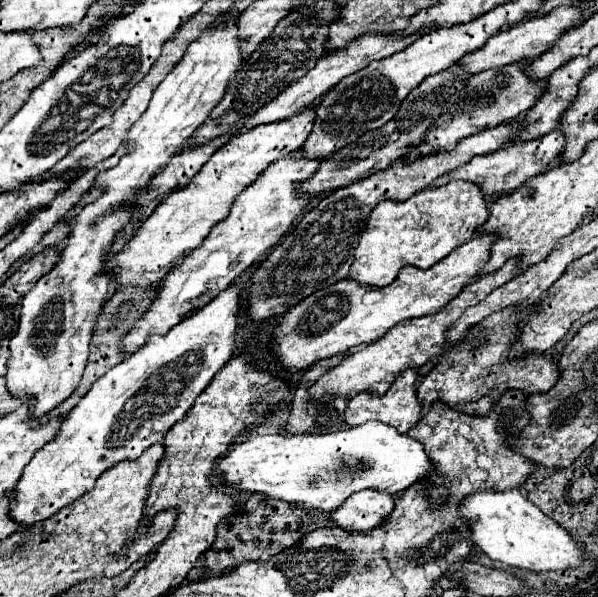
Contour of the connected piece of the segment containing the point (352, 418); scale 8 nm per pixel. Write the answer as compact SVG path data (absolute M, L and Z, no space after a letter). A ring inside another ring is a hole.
M406 369L400 377L394 379L392 387L382 395L382 397L376 397L376 395L366 395L366 393L360 393L356 397L352 397L348 401L348 407L346 407L346 417L344 421L354 427L354 425L362 425L370 419L374 421L380 421L380 423L386 423L386 425L392 425L396 427L398 433L406 433L410 427L414 427L420 419L420 403L416 399L416 387L414 383L418 381L418 371L416 369Z

